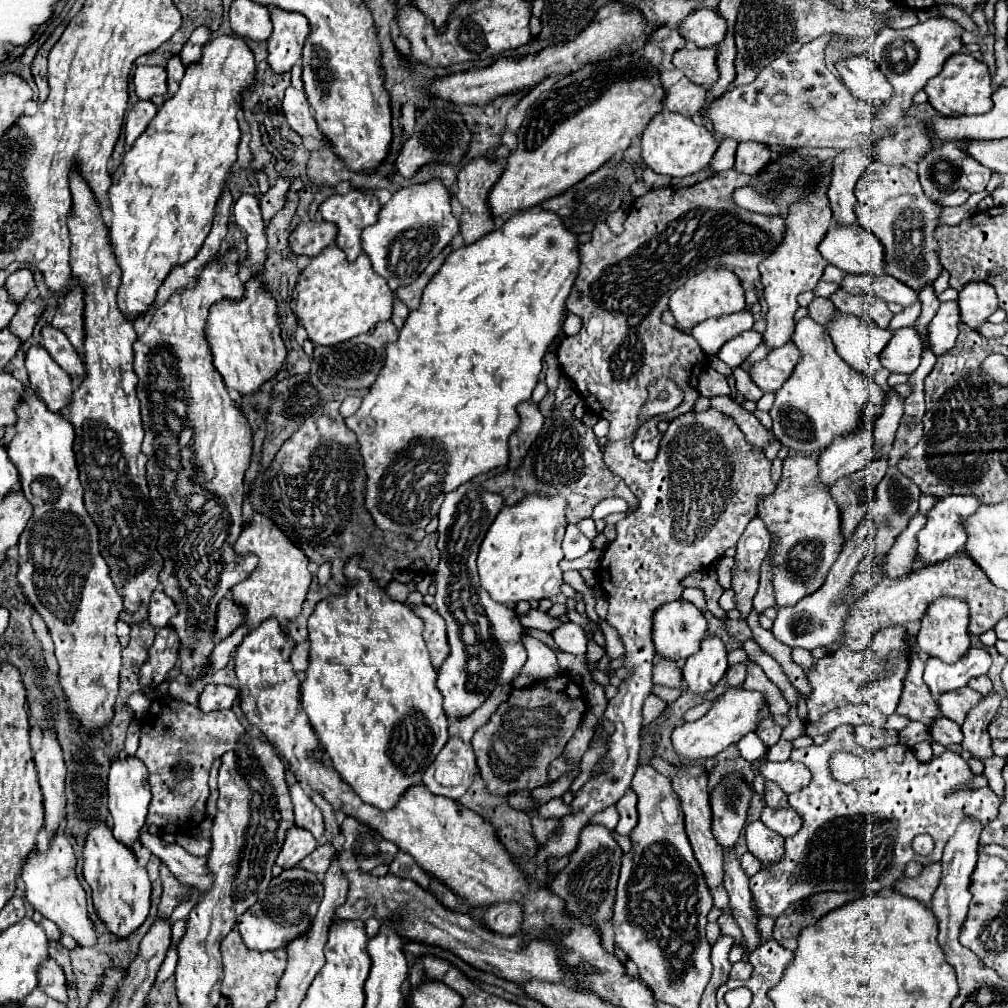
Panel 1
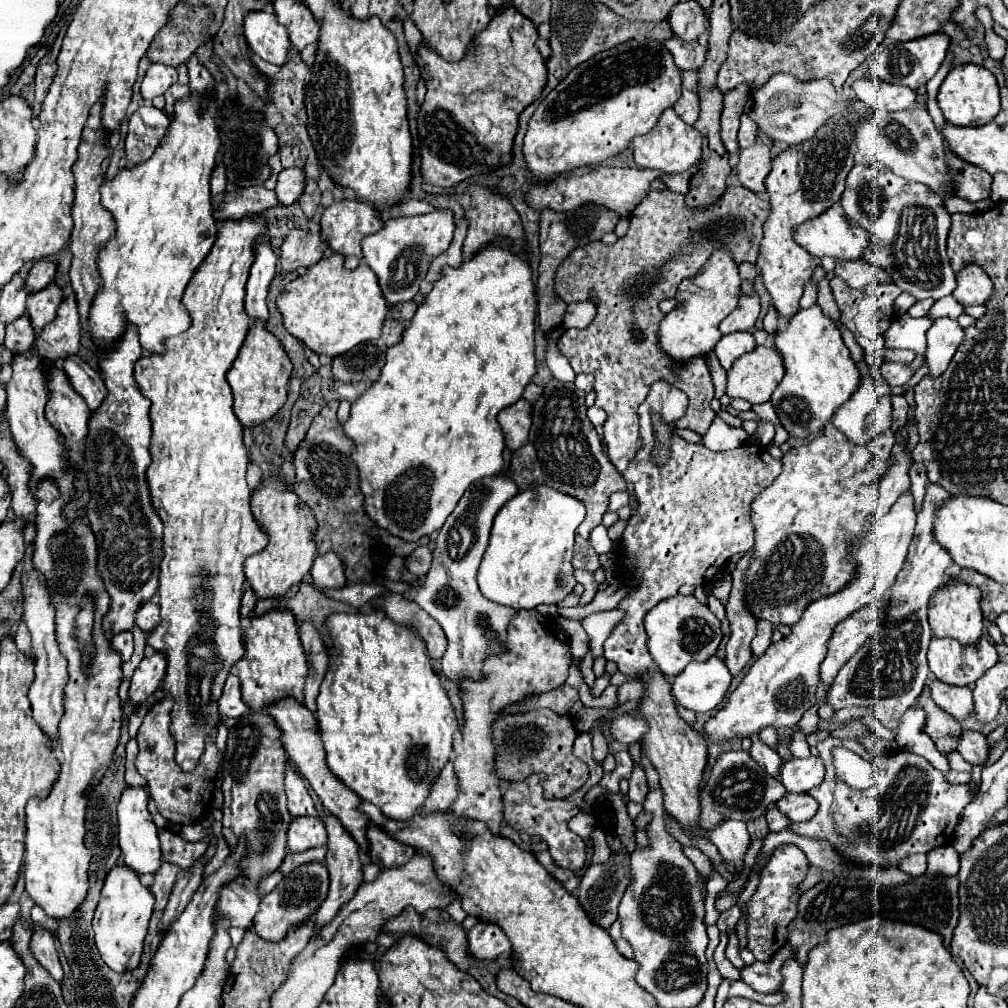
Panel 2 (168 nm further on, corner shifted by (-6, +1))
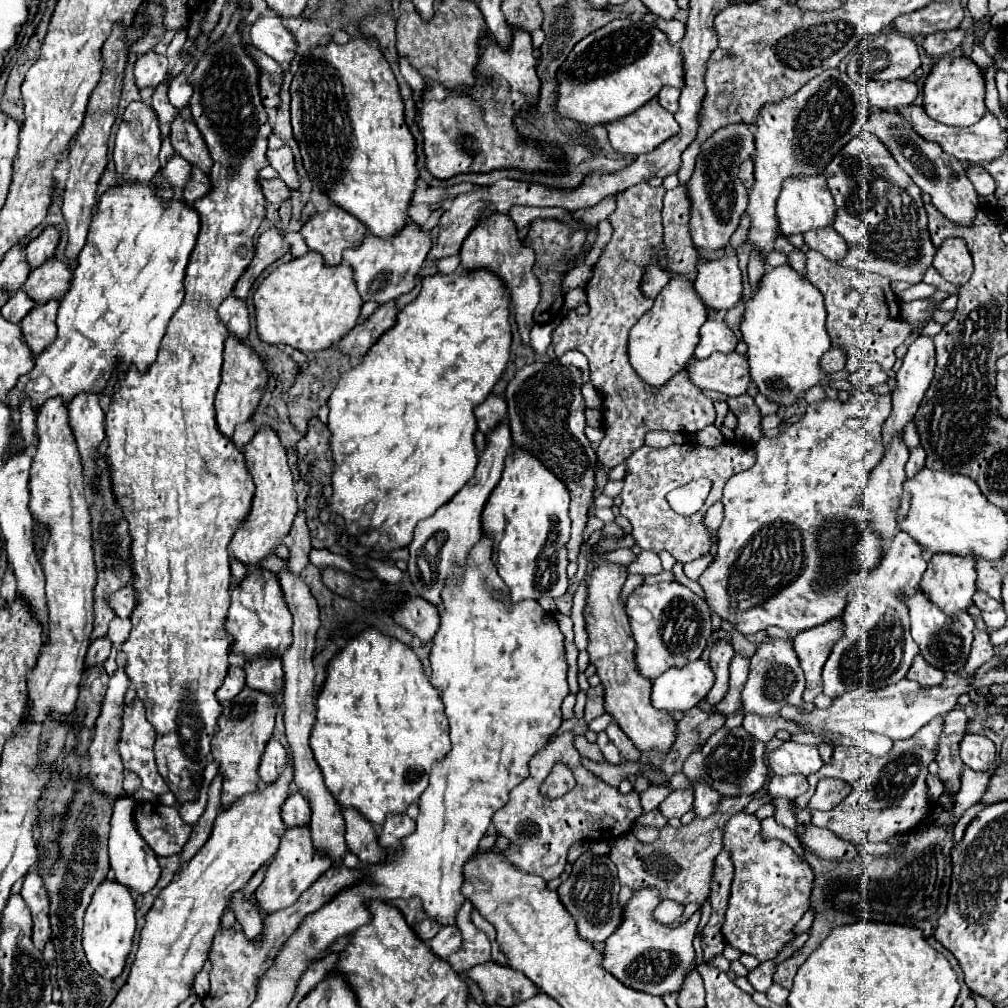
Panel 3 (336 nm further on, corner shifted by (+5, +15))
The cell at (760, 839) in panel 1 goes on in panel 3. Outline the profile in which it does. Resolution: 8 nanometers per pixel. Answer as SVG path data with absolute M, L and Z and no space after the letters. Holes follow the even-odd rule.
M745 811L731 817L729 825L725 827L723 837L725 849L733 855L735 865L735 877L731 885L731 897L729 897L729 909L723 923L723 937L729 945L737 947L741 953L749 953L757 957L759 961L769 961L777 955L777 951L793 939L791 931L795 923L803 917L803 913L809 909L809 889L813 881L813 871L807 861L799 859L797 853L779 839L764 839L761 835L761 821L754 814Z

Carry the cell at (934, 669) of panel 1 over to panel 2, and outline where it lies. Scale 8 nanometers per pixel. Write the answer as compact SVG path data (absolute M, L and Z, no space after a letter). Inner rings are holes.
M932 637L930 639L930 647L928 647L930 673L936 679L940 679L942 683L972 685L986 669L996 665L996 661L998 661L998 653L988 639L978 639L976 643L972 643L972 647L964 647L962 643L956 643L956 639L948 639L948 637L944 637L944 639Z

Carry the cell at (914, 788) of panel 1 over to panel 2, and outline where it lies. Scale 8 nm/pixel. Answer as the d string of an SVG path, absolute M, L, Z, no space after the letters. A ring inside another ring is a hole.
M834 737L820 741L816 749L824 761L826 777L822 785L810 791L820 807L810 821L792 825L794 833L828 839L856 865L882 867L896 867L898 861L912 853L928 853L930 849L944 845L944 831L946 843L952 843L956 821L962 809L972 801L970 785L948 785L944 773L936 771L924 757L908 751L896 751L892 757L876 763L880 773L878 783L866 791L858 791L836 777L832 759L834 747L846 747L870 761L870 753L858 741Z

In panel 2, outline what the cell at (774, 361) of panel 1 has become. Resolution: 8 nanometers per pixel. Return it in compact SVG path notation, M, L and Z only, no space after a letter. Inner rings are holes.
M756 347L736 359L726 373L726 395L746 399L750 405L770 401L772 391L784 375L782 359L772 347Z

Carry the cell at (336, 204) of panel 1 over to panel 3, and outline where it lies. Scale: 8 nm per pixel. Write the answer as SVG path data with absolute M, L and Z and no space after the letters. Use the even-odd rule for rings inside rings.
M331 205L327 213L315 213L301 227L301 235L309 249L321 253L327 265L341 263L343 249L357 245L365 233L367 227L337 205Z

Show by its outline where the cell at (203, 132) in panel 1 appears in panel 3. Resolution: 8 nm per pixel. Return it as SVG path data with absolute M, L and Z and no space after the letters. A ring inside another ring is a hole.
M179 153L169 159L169 163L157 171L161 179L165 179L173 187L173 197L169 201L161 201L153 181L121 181L109 187L97 203L91 229L87 235L87 245L79 253L77 269L73 271L73 281L65 297L61 299L57 313L57 341L53 341L37 359L31 373L23 375L17 383L17 389L9 393L11 417L17 423L17 405L21 397L31 397L33 407L39 409L41 403L49 397L61 395L65 403L69 403L75 393L95 391L103 393L113 367L127 371L129 365L137 365L137 369L145 371L157 357L159 343L165 335L167 323L175 315L175 311L183 303L183 277L185 267L189 263L189 255L195 247L199 235L199 213L185 203L183 189L191 179L191 163L183 159ZM39 379L49 381L49 389L39 389Z

